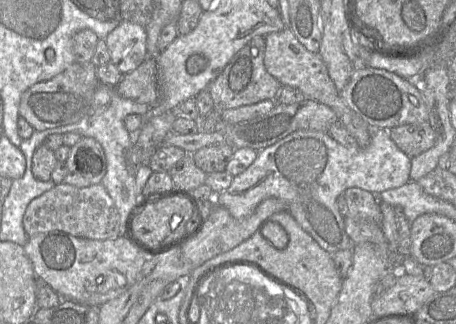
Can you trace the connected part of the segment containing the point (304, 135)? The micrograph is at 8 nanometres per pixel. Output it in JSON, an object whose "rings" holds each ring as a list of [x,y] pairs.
{"rings":[[[371,129],[371,142],[365,148],[347,148],[333,139],[328,132],[297,130],[275,144],[258,152],[255,161],[241,174],[233,177],[231,185],[215,194],[215,205],[228,209],[236,219],[250,216],[267,198],[277,198],[287,205],[287,210],[308,232],[321,248],[333,254],[339,250],[353,249],[353,242],[345,230],[344,216],[337,207],[337,198],[348,188],[358,187],[373,194],[401,187],[410,181],[411,158],[392,140],[386,129]]]}

